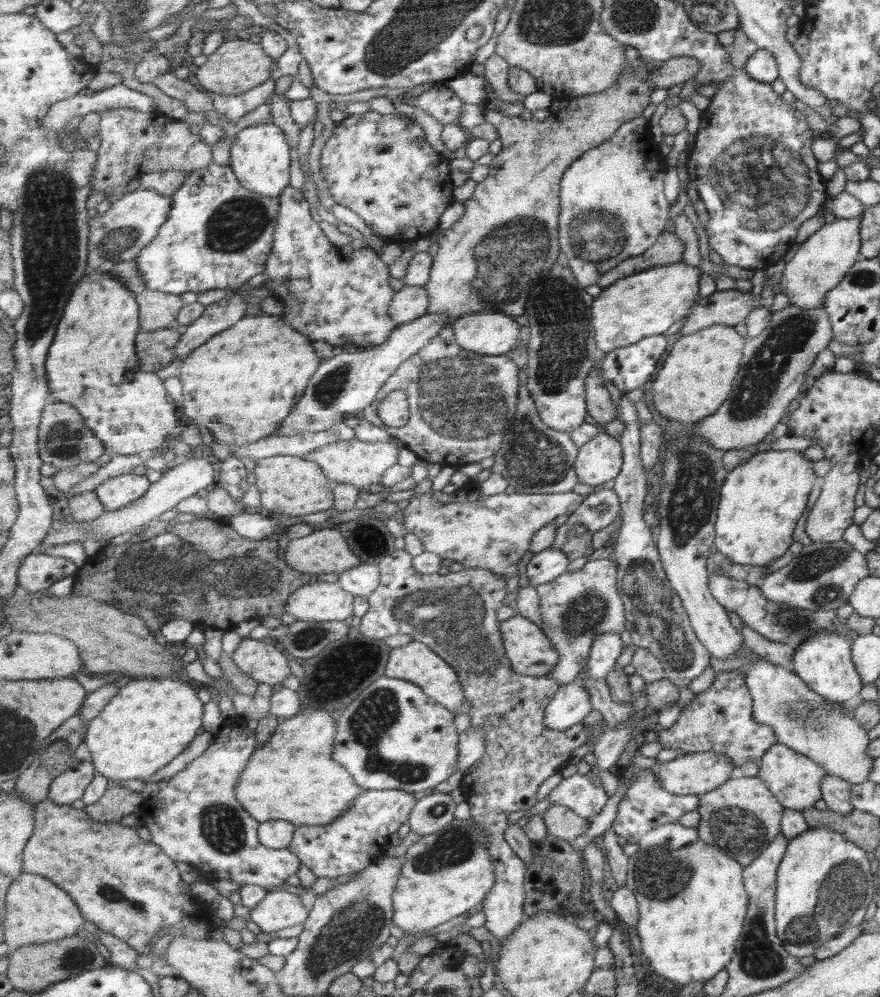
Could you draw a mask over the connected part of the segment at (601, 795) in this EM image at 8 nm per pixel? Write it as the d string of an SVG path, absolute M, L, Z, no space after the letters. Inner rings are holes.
M577 774L563 778L559 785L546 796L550 806L571 808L583 818L601 814L609 796L602 786L595 786L587 774Z

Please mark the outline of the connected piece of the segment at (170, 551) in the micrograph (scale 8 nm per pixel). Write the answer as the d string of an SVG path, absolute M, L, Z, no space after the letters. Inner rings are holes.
M205 518L193 522L155 521L134 532L133 538L125 544L119 546L107 544L96 554L87 556L86 562L75 574L76 581L72 594L105 600L119 606L121 610L127 610L129 604L129 612L141 616L155 636L160 635L164 624L177 619L225 631L251 618L274 616L284 619L287 599L298 588L309 585L311 580L311 576L299 572L286 561L291 541L288 528L285 527L279 528L275 534L266 536L263 540L251 540L241 536L221 519Z

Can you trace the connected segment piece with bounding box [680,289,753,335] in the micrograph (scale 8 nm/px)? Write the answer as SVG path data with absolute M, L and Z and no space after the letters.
M737 289L709 294L699 300L699 304L683 322L681 334L690 335L717 324L734 327L753 308L751 297L750 292L744 294Z

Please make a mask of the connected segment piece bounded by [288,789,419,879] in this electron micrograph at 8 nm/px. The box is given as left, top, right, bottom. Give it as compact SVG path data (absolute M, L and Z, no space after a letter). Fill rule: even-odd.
M368 790L365 794L361 794L353 806L347 809L341 816L338 816L332 823L324 825L301 825L296 828L293 840L288 846L288 850L296 853L301 863L307 866L316 877L321 878L337 878L338 876L353 875L365 871L367 868L376 864L383 858L392 845L389 841L391 834L395 834L399 830L401 824L397 824L397 800L403 800L407 808L413 810L417 802L417 798L413 798L413 793L401 790Z

